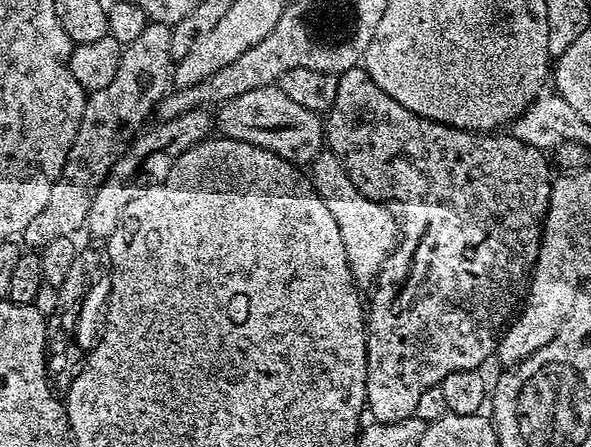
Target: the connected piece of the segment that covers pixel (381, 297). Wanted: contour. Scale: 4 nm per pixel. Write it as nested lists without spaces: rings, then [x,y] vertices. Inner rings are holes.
[[[363,65],[355,66],[338,75],[338,93],[335,94],[334,104],[326,115],[326,146],[327,149],[334,152],[334,156],[338,156],[342,168],[346,168],[346,176],[350,176],[350,180],[358,188],[358,192],[362,192],[368,198],[391,200],[393,203],[400,202],[398,221],[402,227],[402,233],[396,243],[395,253],[397,255],[413,254],[408,275],[404,275],[400,271],[400,266],[396,263],[396,260],[385,262],[384,267],[378,272],[374,285],[371,287],[372,306],[369,305],[366,312],[366,333],[368,336],[366,396],[364,397],[366,410],[369,415],[372,413],[370,415],[371,421],[394,424],[398,420],[413,417],[414,407],[418,404],[418,399],[422,397],[422,392],[426,392],[426,388],[439,386],[442,380],[446,380],[446,376],[450,376],[450,372],[480,370],[483,367],[483,362],[488,357],[491,359],[495,355],[500,335],[504,333],[510,319],[513,317],[518,306],[518,299],[525,293],[526,283],[529,281],[532,267],[536,264],[536,257],[540,251],[540,236],[544,233],[544,218],[548,214],[548,201],[550,200],[550,192],[554,181],[554,170],[550,165],[549,155],[545,151],[534,148],[529,142],[518,140],[510,132],[459,130],[454,126],[446,125],[443,121],[435,122],[422,117],[419,113],[410,112],[410,108],[402,108],[402,104],[398,104],[398,100],[386,96],[386,92],[382,92],[382,88],[378,88],[378,84],[374,84],[374,80],[368,75]],[[396,124],[398,124],[398,128],[402,124],[416,124],[420,128],[438,128],[438,132],[440,132],[438,136],[442,136],[442,146],[450,148],[450,156],[454,158],[454,180],[450,182],[450,186],[374,186],[372,182],[368,182],[368,178],[366,178],[366,144],[372,138],[374,128],[394,128]]]

